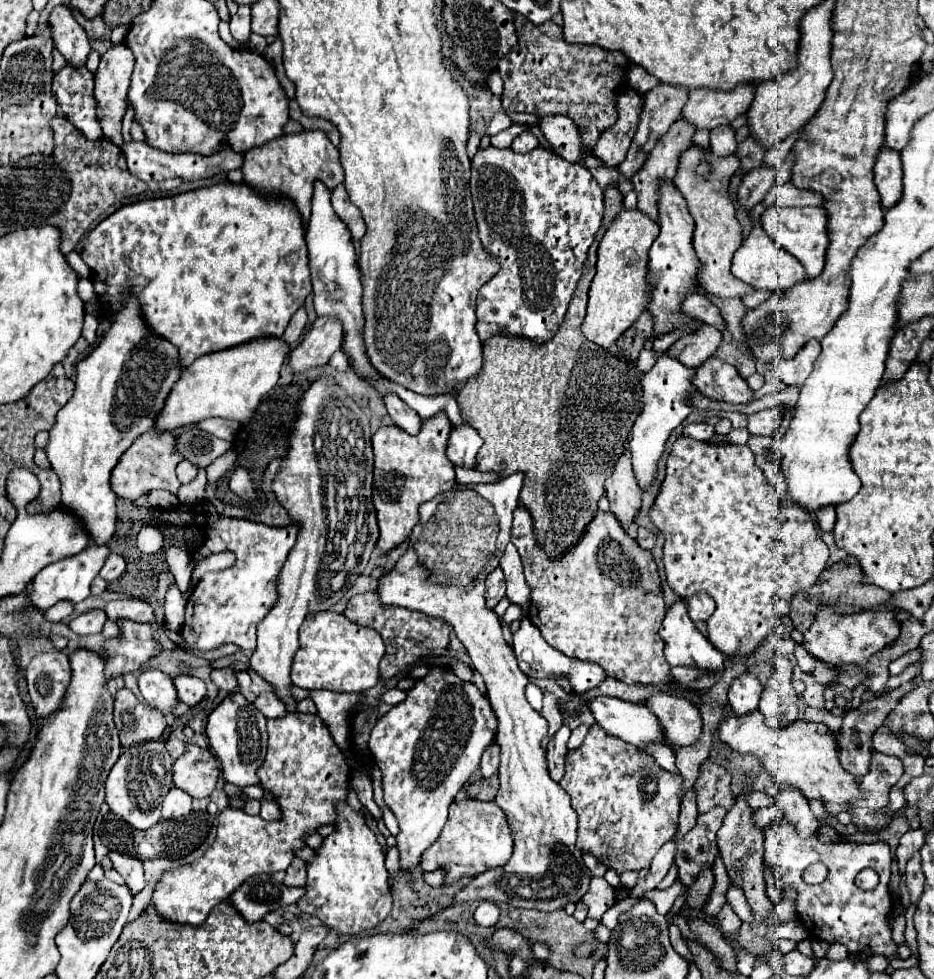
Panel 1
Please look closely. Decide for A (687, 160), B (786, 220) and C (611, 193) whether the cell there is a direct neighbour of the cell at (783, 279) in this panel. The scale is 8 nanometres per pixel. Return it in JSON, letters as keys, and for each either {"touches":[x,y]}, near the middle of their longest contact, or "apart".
{"A":{"touches":[732,274]},"B":{"touches":[783,249]},"C":"apart"}

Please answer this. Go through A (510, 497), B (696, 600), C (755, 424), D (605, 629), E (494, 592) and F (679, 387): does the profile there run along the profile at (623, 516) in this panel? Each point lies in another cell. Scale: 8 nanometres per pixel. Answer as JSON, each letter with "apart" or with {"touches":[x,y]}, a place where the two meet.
{"A":"apart","B":"apart","C":"apart","D":{"touches":[617,520]},"E":"apart","F":{"touches":[633,469]}}

